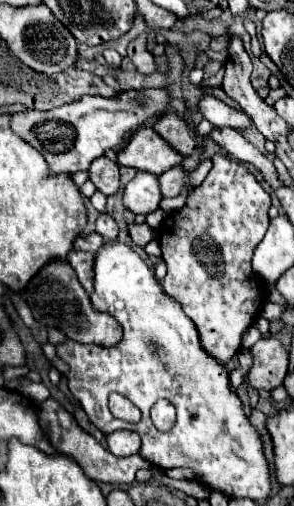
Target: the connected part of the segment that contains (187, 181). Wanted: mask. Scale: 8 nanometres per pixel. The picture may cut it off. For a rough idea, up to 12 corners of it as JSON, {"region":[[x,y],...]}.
{"region":[[211,159],[197,169],[173,167],[159,175],[163,197],[177,197],[185,185],[201,185]]}

